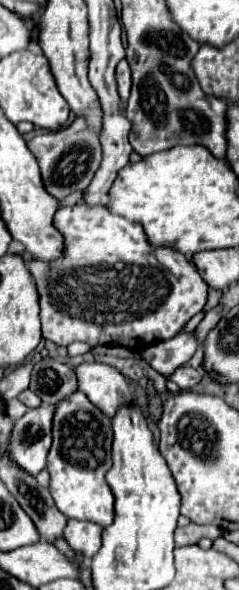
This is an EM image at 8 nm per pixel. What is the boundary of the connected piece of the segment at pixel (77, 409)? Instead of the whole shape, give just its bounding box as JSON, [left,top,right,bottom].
[48,392,114,528]

